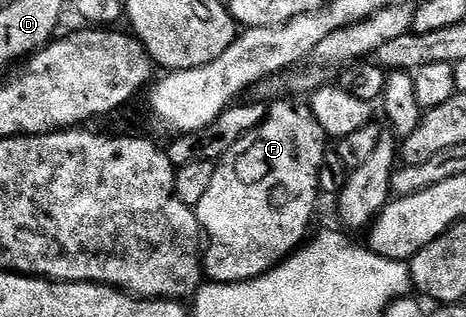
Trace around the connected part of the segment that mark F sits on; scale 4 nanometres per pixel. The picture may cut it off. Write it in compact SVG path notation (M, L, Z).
M293 101L297 102L270 105L265 119L219 159L211 189L195 208L207 235L203 274L209 282L250 282L281 265L306 241L305 233L317 210L317 194L322 193L321 169L327 157L327 136L311 107L304 101Z

